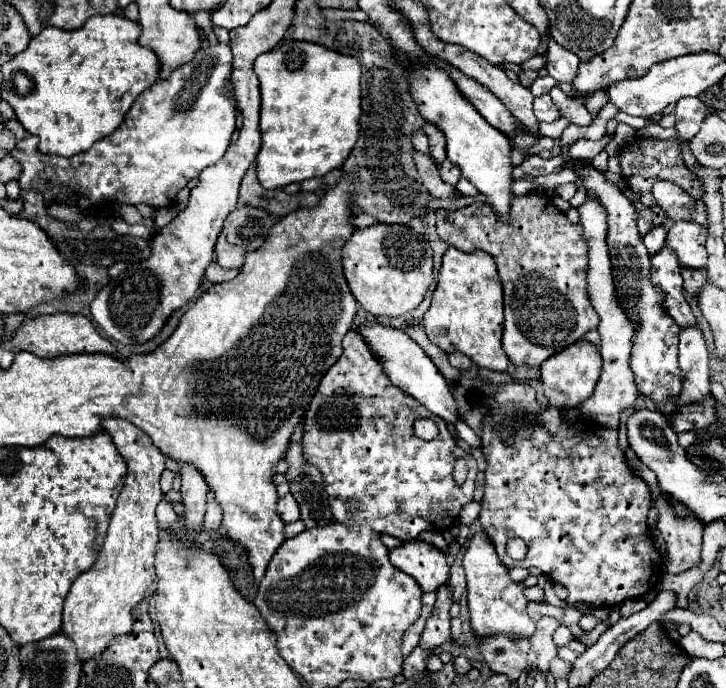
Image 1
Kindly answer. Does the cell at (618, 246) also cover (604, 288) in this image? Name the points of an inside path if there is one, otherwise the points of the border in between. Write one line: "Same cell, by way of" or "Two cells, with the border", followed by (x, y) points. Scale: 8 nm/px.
Two cells, with the border (594, 198), (599, 198), (607, 214), (607, 245), (609, 246), (618, 302), (621, 302), (626, 314), (629, 314), (629, 317), (634, 321)

